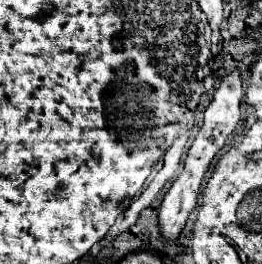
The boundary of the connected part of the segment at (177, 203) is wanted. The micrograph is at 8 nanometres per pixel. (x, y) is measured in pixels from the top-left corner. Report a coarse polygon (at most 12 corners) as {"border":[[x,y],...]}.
{"border":[[231,72],[205,110],[185,168],[159,206],[159,230],[177,240],[213,156],[241,116]]}

